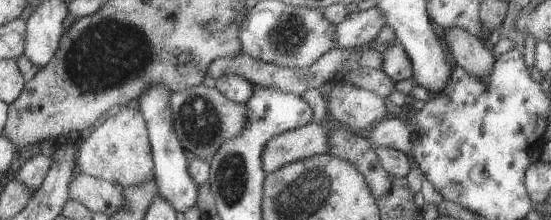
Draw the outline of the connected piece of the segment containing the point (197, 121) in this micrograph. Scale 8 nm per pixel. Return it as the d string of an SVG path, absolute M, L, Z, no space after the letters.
M203 83L179 92L171 92L169 104L175 132L182 148L195 154L198 159L208 162L226 140L240 134L247 122L245 104L233 102L216 88L207 88Z

